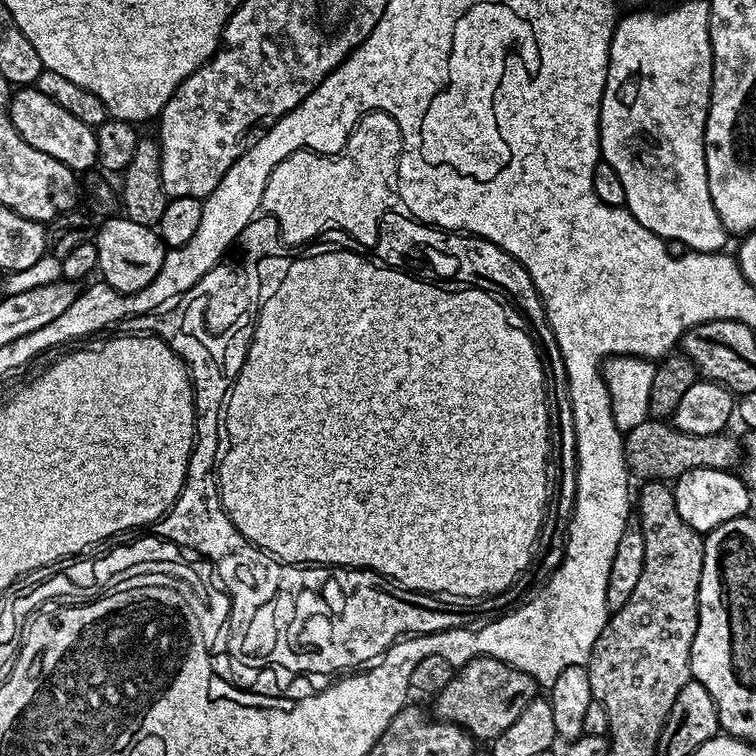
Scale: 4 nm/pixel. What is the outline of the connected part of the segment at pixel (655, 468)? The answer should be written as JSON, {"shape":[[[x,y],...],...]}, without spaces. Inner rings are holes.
{"shape":[[[649,418],[640,426],[624,433],[624,461],[637,481],[662,480],[674,482],[695,468],[713,468],[723,472],[735,469],[742,460],[742,444],[728,436],[727,431],[714,434],[686,434],[671,423]]]}

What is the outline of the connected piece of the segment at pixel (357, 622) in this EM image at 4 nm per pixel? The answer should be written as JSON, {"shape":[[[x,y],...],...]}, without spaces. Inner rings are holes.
{"shape":[[[407,215],[402,218],[400,236],[396,236],[396,246],[392,244],[392,254],[390,250],[374,250],[374,254],[388,258],[392,268],[416,268],[424,274],[424,280],[442,286],[484,290],[506,309],[513,324],[523,327],[530,342],[534,342],[534,350],[542,362],[544,386],[548,390],[546,482],[550,499],[544,509],[544,521],[536,539],[528,581],[517,582],[497,596],[445,598],[430,592],[411,592],[409,588],[401,588],[396,581],[379,576],[368,568],[342,566],[334,574],[277,567],[266,552],[251,544],[235,526],[228,528],[232,520],[220,501],[218,472],[214,467],[218,450],[216,452],[210,444],[197,443],[188,460],[184,479],[184,496],[180,501],[184,512],[176,512],[168,524],[160,524],[160,532],[164,532],[164,536],[180,536],[188,522],[188,512],[196,512],[196,520],[192,520],[192,544],[196,544],[196,548],[204,548],[204,552],[208,552],[208,560],[216,560],[217,574],[226,576],[234,597],[234,622],[242,622],[244,626],[246,650],[279,660],[290,668],[332,669],[354,664],[375,655],[388,644],[388,640],[392,640],[392,636],[396,636],[396,632],[408,632],[408,628],[481,628],[484,624],[498,622],[498,618],[527,604],[540,591],[542,582],[547,581],[559,566],[568,538],[568,523],[576,508],[578,458],[566,362],[562,362],[558,338],[554,338],[554,330],[548,325],[548,315],[530,274],[494,242],[455,230],[447,232],[431,223],[417,222]]]}

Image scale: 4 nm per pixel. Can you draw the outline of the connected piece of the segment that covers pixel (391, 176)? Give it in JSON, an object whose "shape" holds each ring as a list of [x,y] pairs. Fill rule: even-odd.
{"shape":[[[365,112],[356,127],[349,131],[348,141],[335,154],[293,154],[278,162],[266,182],[261,209],[278,222],[280,239],[285,245],[307,245],[315,236],[333,230],[345,232],[358,242],[375,245],[376,235],[380,233],[380,219],[398,200],[398,170],[403,153],[404,143],[398,122],[385,112]]]}

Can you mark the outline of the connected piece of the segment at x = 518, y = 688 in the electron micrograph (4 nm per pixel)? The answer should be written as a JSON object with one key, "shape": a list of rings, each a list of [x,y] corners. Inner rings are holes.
{"shape":[[[475,656],[470,662],[457,667],[456,676],[450,678],[446,690],[436,693],[434,712],[439,719],[448,720],[452,724],[467,728],[473,740],[491,742],[498,739],[510,726],[514,726],[514,722],[518,722],[522,710],[526,710],[526,706],[530,706],[530,702],[538,699],[536,691],[538,691],[538,685],[530,674],[526,674],[493,656]]]}

